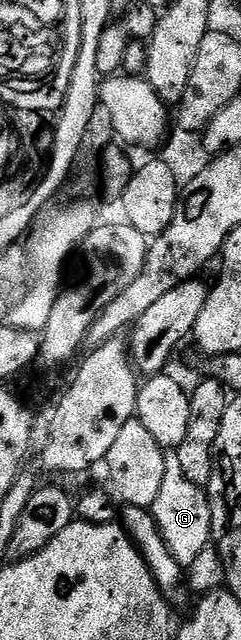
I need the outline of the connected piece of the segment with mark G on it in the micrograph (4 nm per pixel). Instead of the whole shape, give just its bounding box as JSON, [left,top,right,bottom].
[150,450,211,568]

